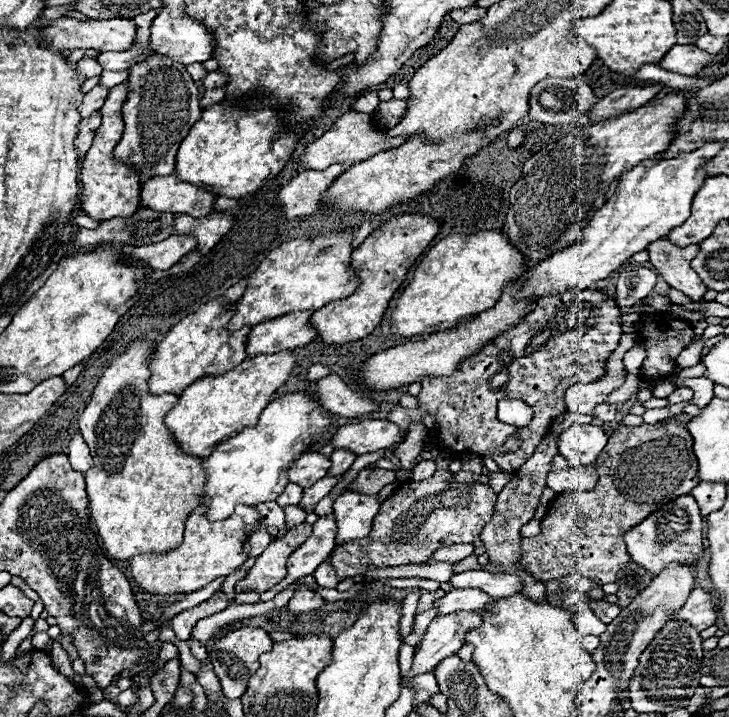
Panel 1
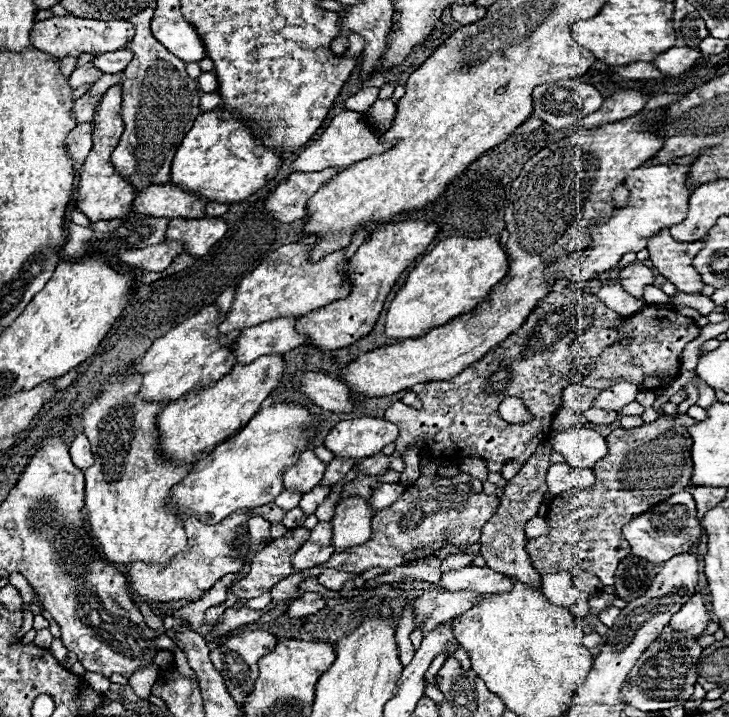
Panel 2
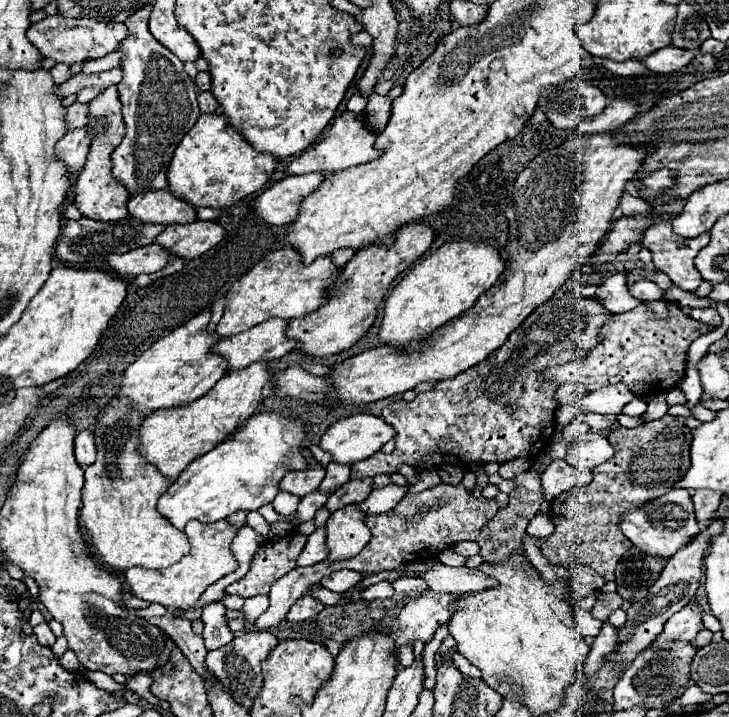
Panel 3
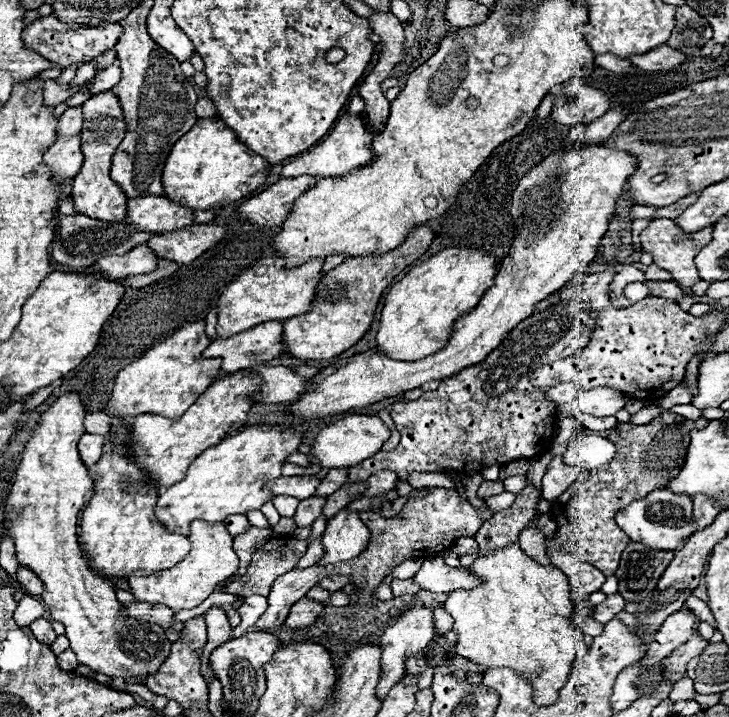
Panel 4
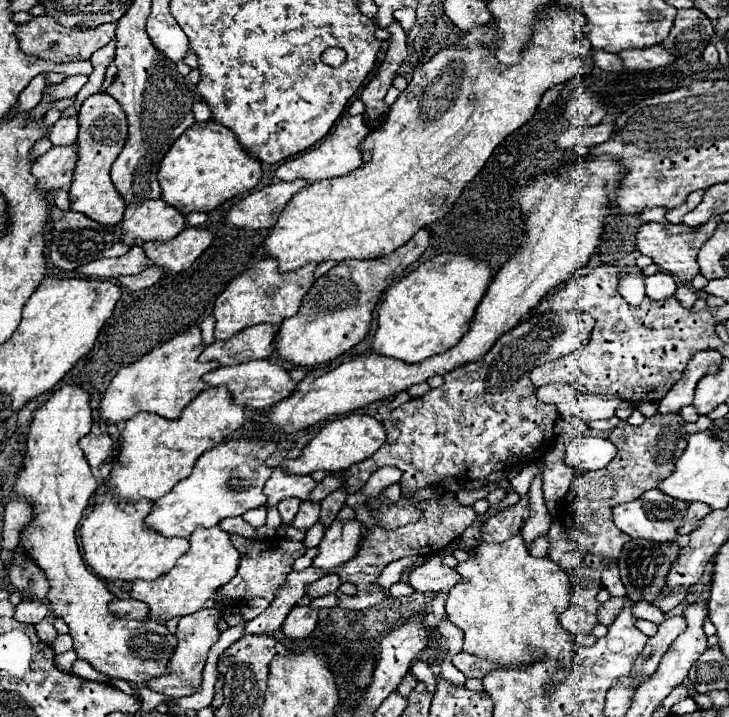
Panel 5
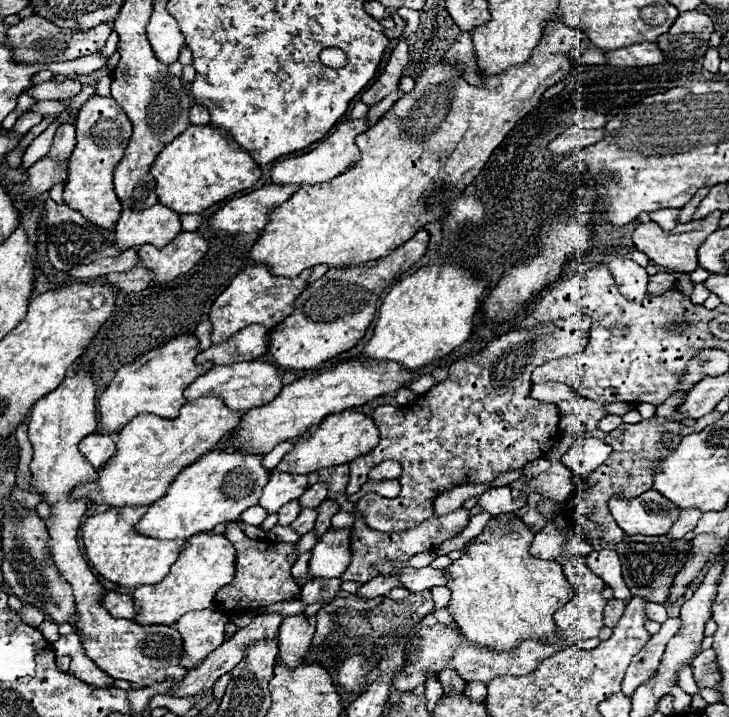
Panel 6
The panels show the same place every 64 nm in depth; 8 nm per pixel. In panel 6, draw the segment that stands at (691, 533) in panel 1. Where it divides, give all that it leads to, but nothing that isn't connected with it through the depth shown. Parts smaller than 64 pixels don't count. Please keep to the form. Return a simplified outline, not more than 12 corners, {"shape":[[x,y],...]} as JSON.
{"shape":[[656,490],[608,508],[630,536],[666,536],[680,508]]}

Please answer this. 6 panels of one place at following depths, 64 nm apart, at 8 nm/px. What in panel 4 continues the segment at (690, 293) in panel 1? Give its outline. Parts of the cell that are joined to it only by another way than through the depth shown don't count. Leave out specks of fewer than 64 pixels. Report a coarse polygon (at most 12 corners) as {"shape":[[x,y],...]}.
{"shape":[[658,218],[640,234],[642,250],[672,280],[692,288],[696,254],[712,226],[686,234]]}

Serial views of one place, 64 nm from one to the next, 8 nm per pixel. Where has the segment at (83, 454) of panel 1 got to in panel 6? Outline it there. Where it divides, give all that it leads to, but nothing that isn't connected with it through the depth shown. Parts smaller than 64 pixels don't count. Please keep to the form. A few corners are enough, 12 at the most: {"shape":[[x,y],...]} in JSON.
{"shape":[[88,434],[78,448],[94,468],[116,452],[104,434]]}

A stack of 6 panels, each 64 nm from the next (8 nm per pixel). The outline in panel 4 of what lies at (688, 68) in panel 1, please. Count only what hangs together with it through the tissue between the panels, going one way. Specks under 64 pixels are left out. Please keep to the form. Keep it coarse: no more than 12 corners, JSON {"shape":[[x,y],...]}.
{"shape":[[670,46],[630,56],[646,72],[672,70],[686,56]]}

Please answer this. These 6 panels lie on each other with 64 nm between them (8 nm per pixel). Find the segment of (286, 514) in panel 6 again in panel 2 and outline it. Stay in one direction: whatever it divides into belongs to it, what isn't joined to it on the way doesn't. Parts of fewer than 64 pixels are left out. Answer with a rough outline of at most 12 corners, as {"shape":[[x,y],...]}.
{"shape":[[286,488],[278,496],[276,506],[290,510],[298,506],[302,494]]}

